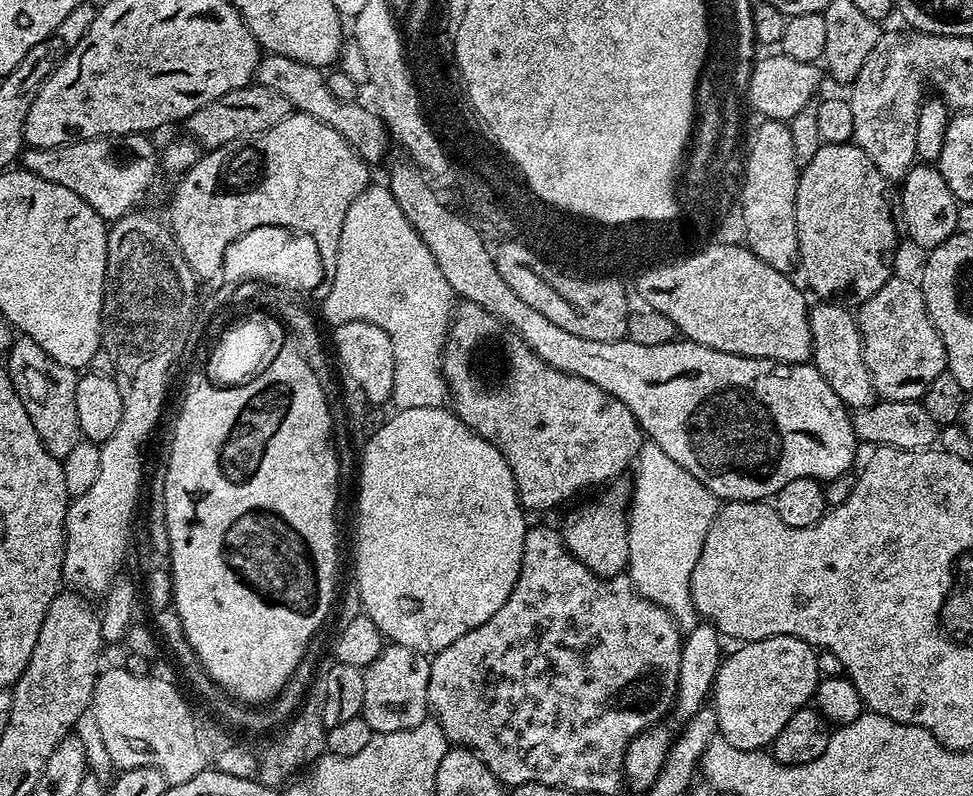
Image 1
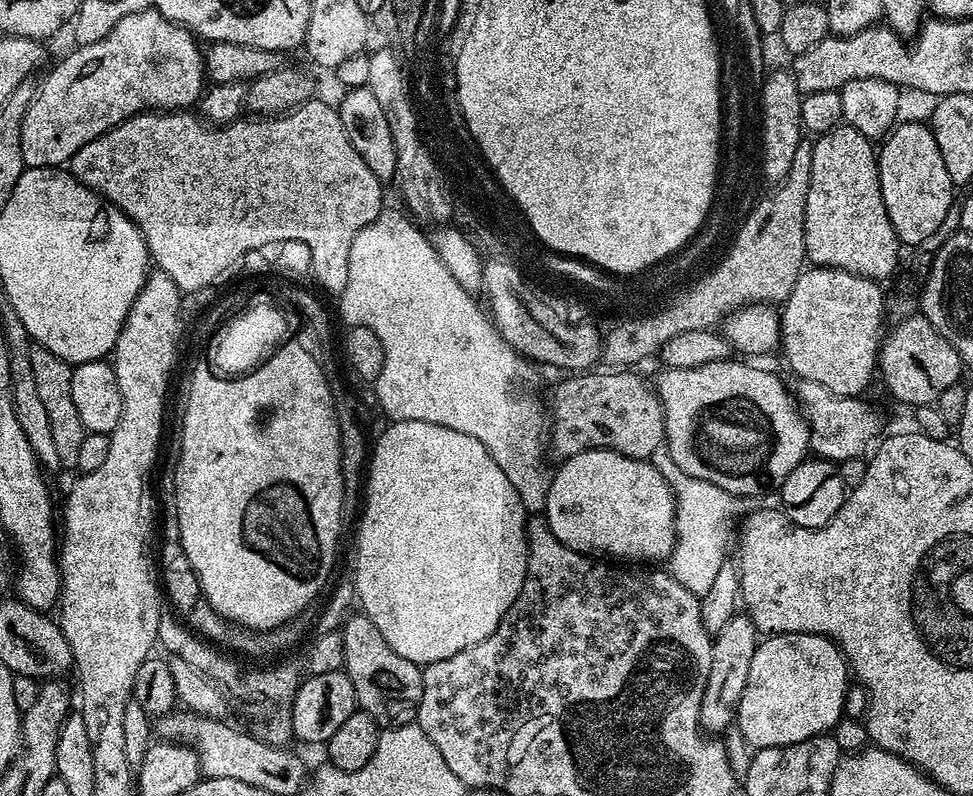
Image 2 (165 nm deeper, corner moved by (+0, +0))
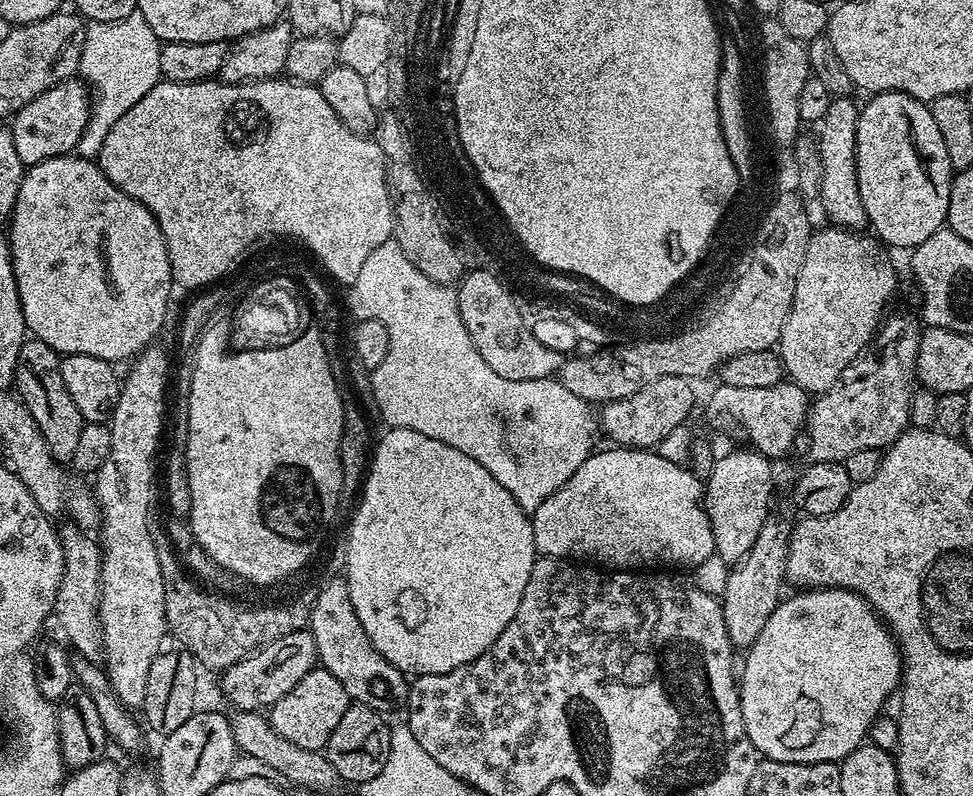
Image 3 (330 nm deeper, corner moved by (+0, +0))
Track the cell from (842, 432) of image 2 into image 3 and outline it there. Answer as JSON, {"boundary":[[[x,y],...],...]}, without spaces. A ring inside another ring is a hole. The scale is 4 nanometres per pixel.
{"boundary":[[[781,382],[774,386],[757,386],[754,388],[743,388],[742,386],[730,386],[721,383],[719,387],[713,390],[712,397],[708,400],[708,420],[714,427],[720,428],[723,424],[730,423],[731,420],[736,424],[740,424],[741,430],[748,435],[749,442],[747,443],[767,458],[784,456],[791,450],[792,443],[795,440],[797,443],[807,421],[810,407],[809,393],[805,392],[803,388],[791,382]]]}

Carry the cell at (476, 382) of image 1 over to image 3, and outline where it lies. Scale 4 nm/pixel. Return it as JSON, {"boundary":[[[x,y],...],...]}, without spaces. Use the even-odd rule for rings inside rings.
{"boundary":[[[667,376],[650,382],[642,390],[621,400],[603,405],[598,412],[598,428],[609,436],[611,443],[626,448],[655,449],[670,434],[670,430],[681,427],[692,412],[696,396],[692,393],[689,377]]]}

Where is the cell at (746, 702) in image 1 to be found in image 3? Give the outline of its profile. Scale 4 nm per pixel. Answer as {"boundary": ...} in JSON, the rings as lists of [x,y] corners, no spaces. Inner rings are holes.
{"boundary":[[[809,588],[807,590],[796,590],[793,593],[793,596],[785,595],[779,601],[757,640],[747,649],[746,655],[748,657],[744,660],[744,677],[741,675],[738,680],[740,705],[742,706],[742,718],[746,726],[746,734],[753,746],[756,747],[757,753],[766,760],[802,762],[803,764],[839,762],[846,759],[859,744],[865,743],[870,726],[875,722],[877,716],[885,711],[884,703],[887,702],[888,695],[891,692],[893,695],[899,689],[902,671],[900,649],[897,648],[896,641],[892,639],[888,625],[856,592],[851,592],[845,588]]]}

